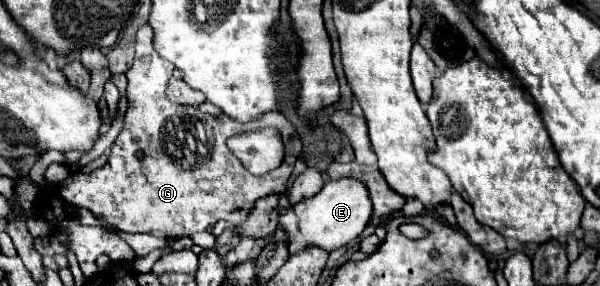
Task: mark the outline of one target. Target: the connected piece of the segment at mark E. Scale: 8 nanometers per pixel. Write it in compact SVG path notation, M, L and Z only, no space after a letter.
M350 177L350 179L336 179L324 183L318 195L300 201L290 211L284 211L280 215L280 225L288 233L290 253L300 251L308 245L318 245L326 251L332 251L356 239L368 225L370 215L372 215L372 201L370 201L370 193L366 193L366 183L358 181L356 177Z

